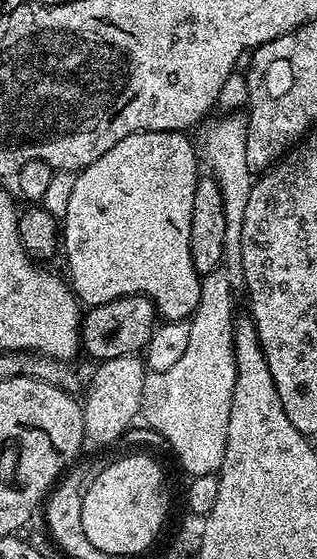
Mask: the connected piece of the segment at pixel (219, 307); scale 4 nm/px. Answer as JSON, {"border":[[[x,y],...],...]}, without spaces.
{"border":[[[222,270],[201,277],[200,300],[189,319],[187,351],[166,373],[149,371],[140,416],[170,446],[187,475],[208,475],[222,467],[228,417],[235,387],[234,296]]]}

